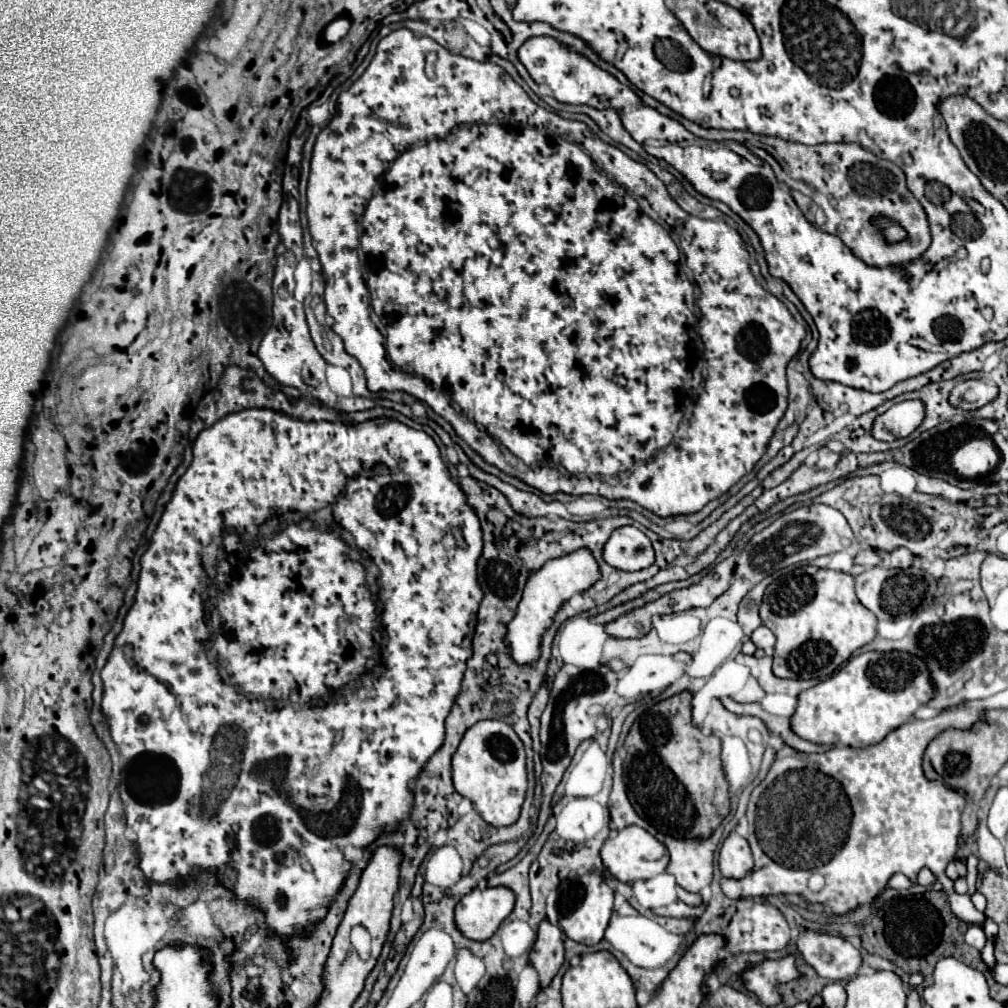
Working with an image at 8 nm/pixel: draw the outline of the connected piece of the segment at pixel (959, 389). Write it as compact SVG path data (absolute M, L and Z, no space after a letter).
M969 379L969 381L959 383L951 391L949 401L953 407L973 411L973 409L979 409L979 407L991 403L991 399L995 399L995 395L999 395L999 389L995 385L987 385L981 379Z

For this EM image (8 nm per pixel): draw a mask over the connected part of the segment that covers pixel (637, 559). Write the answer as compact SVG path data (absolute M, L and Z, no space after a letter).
M619 527L611 533L603 549L605 561L621 571L641 571L655 563L651 541L637 527Z

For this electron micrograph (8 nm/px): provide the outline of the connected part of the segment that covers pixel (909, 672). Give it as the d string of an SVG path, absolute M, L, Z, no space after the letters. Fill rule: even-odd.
M899 651L861 653L853 657L841 671L837 671L829 679L799 693L797 709L791 717L791 731L797 733L801 739L807 739L817 745L843 743L849 747L867 747L867 745L879 743L889 731L907 723L913 717L915 709L925 705L933 695L935 691L929 681L929 669L919 657L909 653L899 653Z

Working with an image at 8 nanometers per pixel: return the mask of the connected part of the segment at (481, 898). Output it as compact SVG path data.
M487 887L483 891L473 889L467 893L455 907L455 925L457 929L471 941L487 941L497 927L507 919L507 915L513 911L515 895L507 887Z

